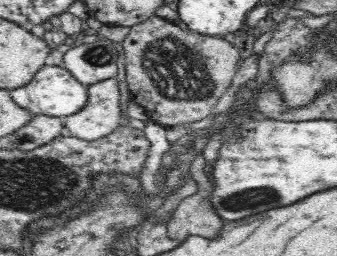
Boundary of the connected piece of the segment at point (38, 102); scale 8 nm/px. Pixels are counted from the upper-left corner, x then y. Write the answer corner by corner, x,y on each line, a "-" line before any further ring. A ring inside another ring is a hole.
44,65
44,70
36,74
36,78
16,90
16,102
34,114
46,114
53,117
70,117
80,112
88,104
89,85
80,83
68,69
59,65

